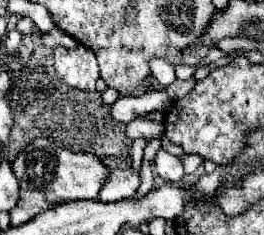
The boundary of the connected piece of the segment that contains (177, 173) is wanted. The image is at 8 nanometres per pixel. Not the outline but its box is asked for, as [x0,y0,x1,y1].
[156,149,184,183]

